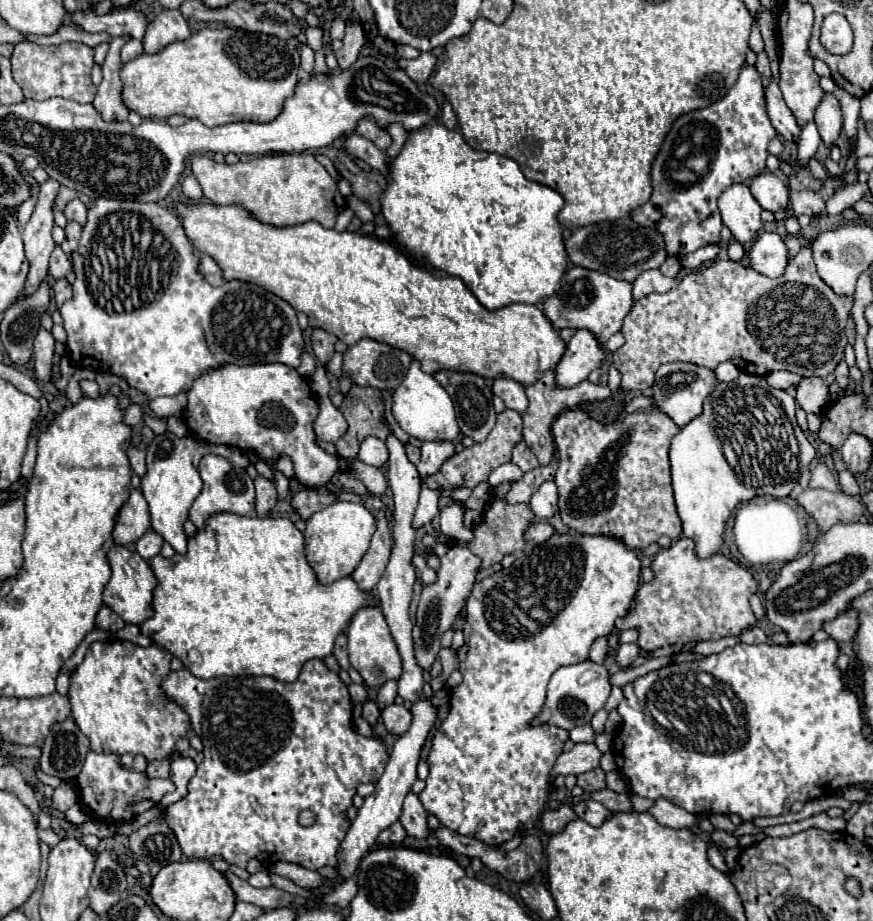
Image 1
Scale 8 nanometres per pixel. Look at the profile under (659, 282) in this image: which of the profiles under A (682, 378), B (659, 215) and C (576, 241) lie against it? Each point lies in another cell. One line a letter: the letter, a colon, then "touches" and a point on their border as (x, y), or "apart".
A: apart
B: apart
C: touches (643, 272)

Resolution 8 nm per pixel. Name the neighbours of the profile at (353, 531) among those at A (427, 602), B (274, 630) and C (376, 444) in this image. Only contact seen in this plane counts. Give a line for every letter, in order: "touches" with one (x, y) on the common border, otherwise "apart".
A: apart
B: touches (313, 569)
C: apart

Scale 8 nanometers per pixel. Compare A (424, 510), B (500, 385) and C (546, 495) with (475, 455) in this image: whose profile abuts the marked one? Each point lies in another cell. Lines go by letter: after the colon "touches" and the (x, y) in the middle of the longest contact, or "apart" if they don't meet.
A: touches (431, 489)
B: touches (514, 410)
C: apart

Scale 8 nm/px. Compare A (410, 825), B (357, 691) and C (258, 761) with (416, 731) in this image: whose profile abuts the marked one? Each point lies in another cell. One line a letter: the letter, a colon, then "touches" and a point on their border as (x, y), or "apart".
A: touches (402, 805)
B: apart
C: touches (340, 844)

